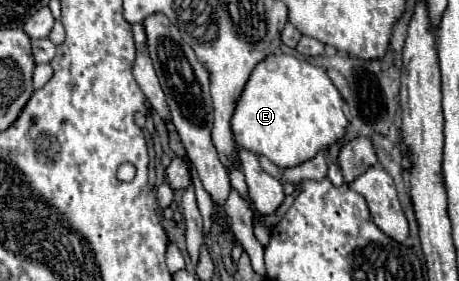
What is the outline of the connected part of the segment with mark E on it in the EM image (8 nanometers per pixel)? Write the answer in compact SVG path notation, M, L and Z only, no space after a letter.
M269 55L253 69L249 81L243 87L241 97L235 103L235 111L231 117L231 131L233 139L241 149L247 149L255 155L265 155L277 167L297 167L315 157L317 151L327 149L329 145L337 143L345 135L347 117L343 115L343 97L339 95L337 87L327 77L325 69L297 59L293 55Z

